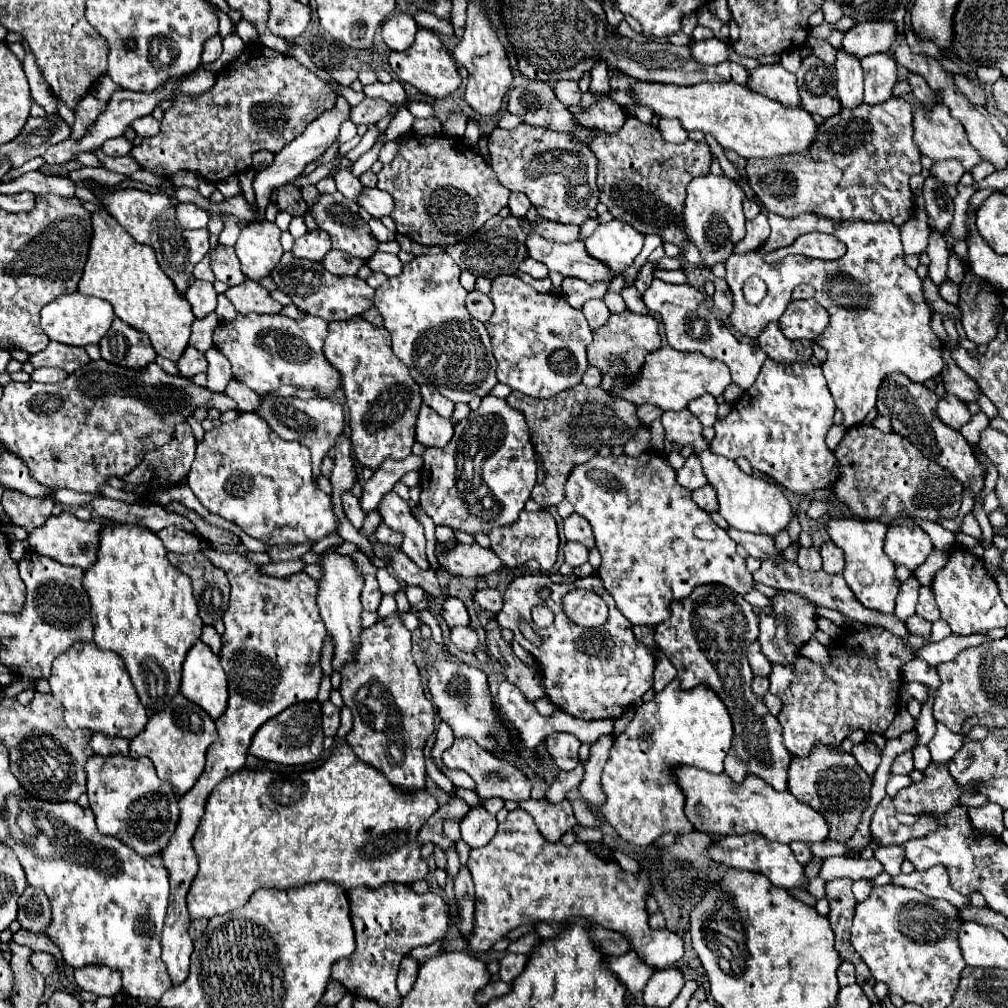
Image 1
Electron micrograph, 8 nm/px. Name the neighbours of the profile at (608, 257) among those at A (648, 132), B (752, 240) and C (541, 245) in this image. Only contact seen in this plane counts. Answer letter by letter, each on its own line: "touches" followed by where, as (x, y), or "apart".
A: touches (631, 225)
B: apart
C: touches (598, 259)

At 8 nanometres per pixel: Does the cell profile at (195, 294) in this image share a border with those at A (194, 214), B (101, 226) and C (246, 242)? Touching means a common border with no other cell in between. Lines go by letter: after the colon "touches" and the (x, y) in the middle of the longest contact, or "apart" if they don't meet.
A: apart
B: touches (190, 306)
C: apart

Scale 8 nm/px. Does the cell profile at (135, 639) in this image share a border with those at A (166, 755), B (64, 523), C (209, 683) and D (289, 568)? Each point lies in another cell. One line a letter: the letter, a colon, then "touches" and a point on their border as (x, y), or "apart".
A: touches (167, 706)
B: touches (96, 550)
C: touches (182, 663)
D: apart

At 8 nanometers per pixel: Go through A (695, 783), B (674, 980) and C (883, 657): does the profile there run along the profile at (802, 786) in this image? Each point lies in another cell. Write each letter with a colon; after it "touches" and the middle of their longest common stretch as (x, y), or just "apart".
A: touches (814, 810)
B: apart
C: touches (812, 749)

